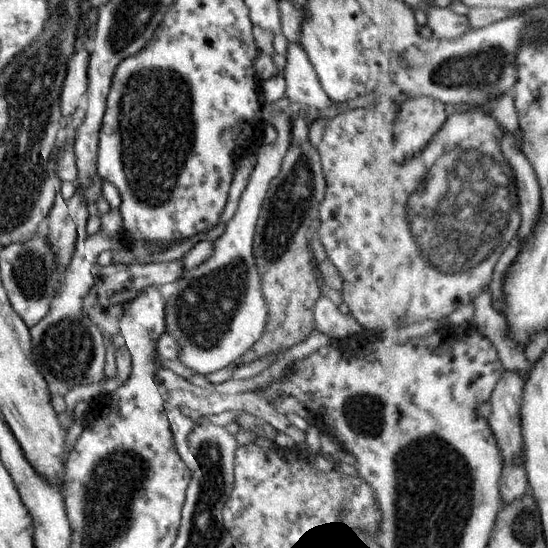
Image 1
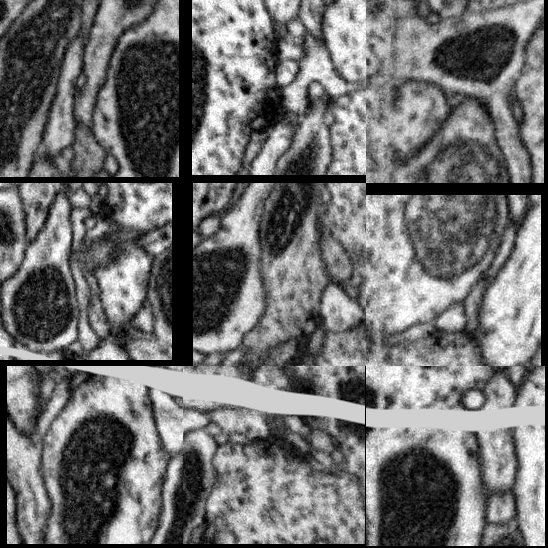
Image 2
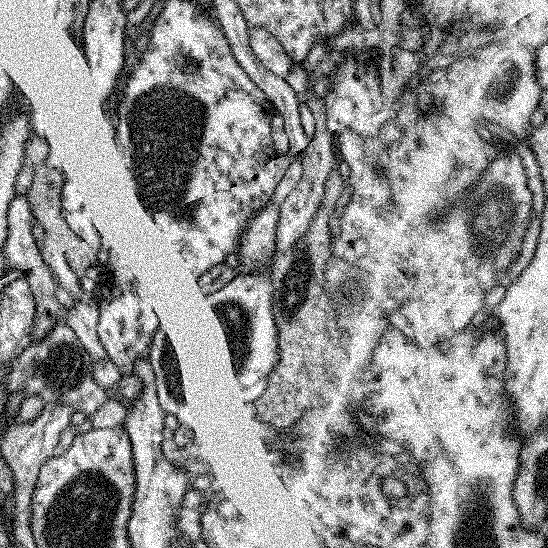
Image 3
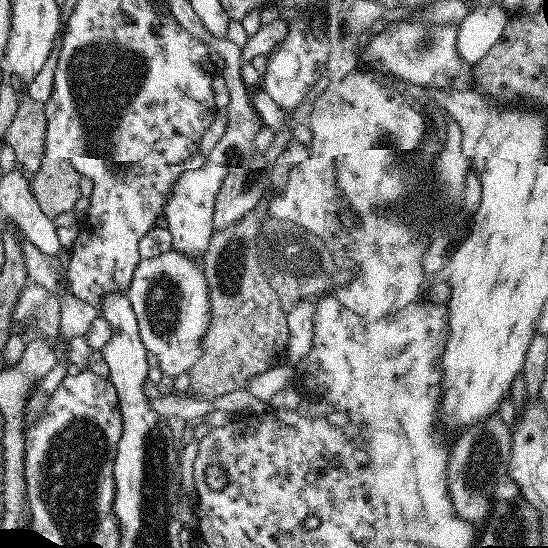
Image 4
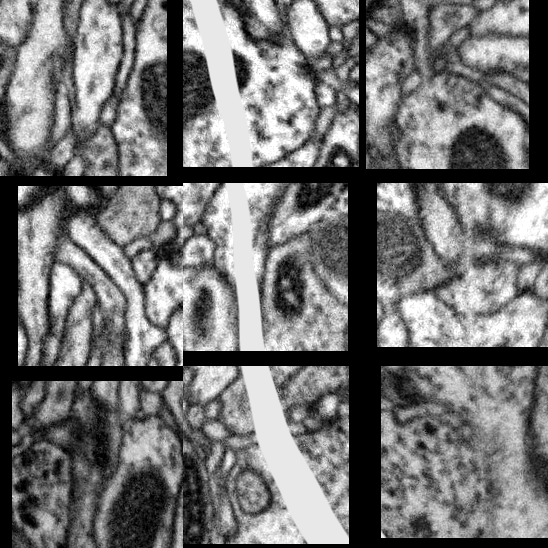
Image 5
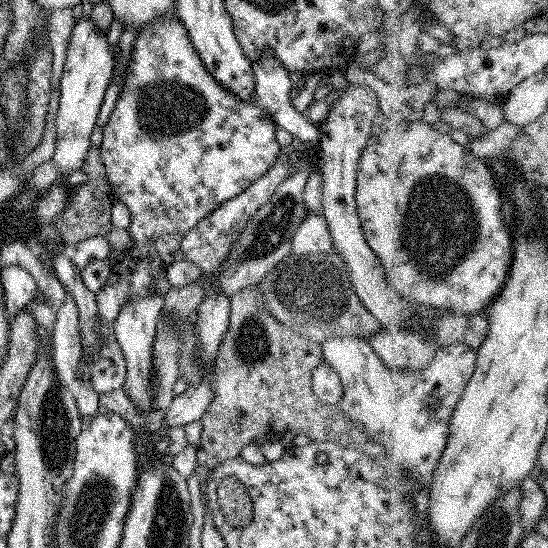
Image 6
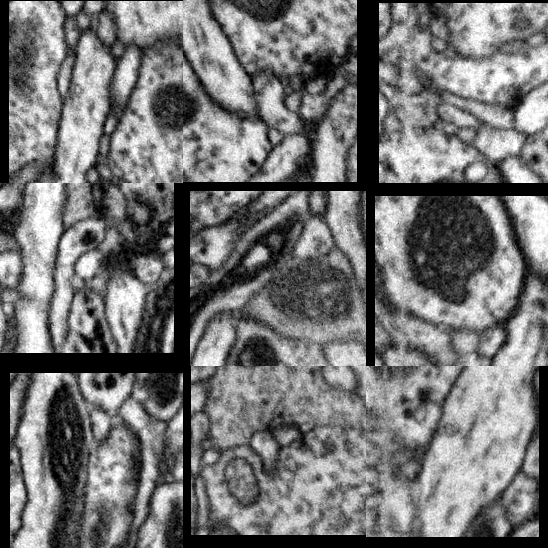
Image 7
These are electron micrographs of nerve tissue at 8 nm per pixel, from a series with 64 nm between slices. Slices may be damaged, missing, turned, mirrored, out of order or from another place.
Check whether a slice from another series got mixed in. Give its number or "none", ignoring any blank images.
none

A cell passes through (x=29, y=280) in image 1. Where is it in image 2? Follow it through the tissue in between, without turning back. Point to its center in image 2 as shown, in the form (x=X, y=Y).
(x=2, y=228)

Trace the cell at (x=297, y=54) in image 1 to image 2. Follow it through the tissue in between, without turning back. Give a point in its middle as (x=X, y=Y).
(x=216, y=293)

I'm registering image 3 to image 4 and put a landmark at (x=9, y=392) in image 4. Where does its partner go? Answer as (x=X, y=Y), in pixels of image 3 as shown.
(x=22, y=448)

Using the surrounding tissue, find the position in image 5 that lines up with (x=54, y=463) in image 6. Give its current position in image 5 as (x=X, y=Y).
(x=100, y=473)

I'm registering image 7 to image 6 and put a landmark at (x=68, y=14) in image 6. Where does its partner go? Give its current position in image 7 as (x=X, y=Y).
(x=77, y=14)

